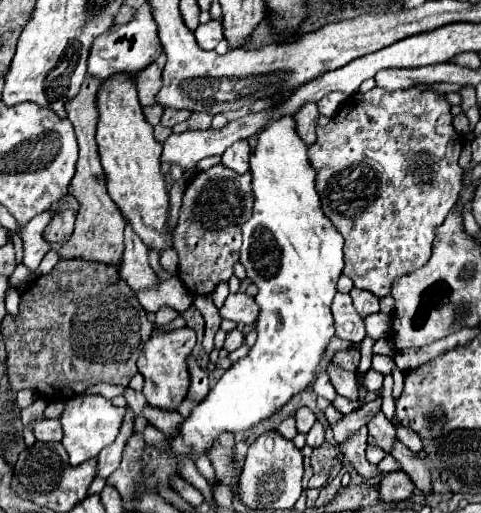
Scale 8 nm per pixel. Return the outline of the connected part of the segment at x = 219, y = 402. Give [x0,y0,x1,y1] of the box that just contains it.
[141,116,343,490]

